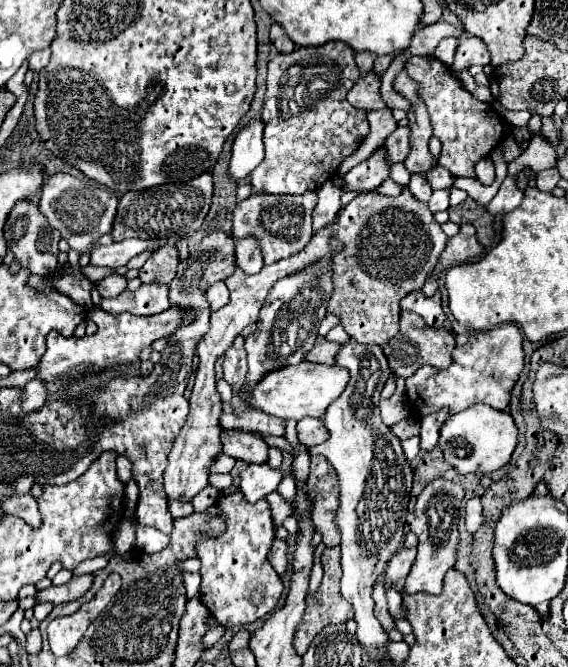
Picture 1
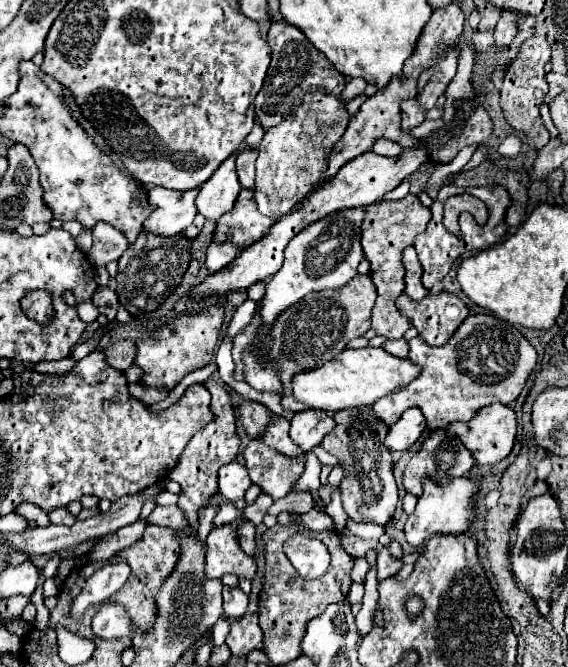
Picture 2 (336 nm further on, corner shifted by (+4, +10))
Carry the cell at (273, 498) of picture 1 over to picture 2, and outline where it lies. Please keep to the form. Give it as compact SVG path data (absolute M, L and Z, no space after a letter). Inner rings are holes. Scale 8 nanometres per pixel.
M304 491L293 492L275 501L269 508L268 514L275 516L281 512L297 512L297 514L303 514L309 512L313 507L314 501L310 493Z

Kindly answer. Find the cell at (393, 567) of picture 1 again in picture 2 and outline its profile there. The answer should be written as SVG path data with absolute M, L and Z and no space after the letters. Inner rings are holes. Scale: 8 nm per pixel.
M458 478L448 486L440 486L434 484L432 480L424 480L424 494L418 498L416 510L414 514L408 516L404 532L406 532L406 540L410 546L418 548L422 546L430 536L442 532L442 534L460 534L466 532L470 526L470 520L474 518L474 510L472 510L472 496L478 492L478 484L472 482L470 478Z

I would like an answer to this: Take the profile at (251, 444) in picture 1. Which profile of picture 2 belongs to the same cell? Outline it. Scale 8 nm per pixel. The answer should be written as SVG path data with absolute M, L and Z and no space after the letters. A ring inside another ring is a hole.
M252 438L246 446L244 460L252 482L274 500L284 498L304 470L304 458L286 460L286 456L280 456L278 452L272 452L272 448L260 444L258 438Z

